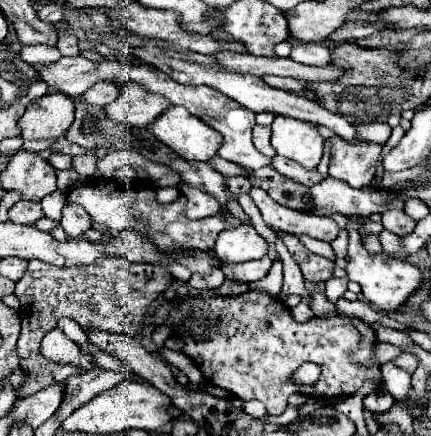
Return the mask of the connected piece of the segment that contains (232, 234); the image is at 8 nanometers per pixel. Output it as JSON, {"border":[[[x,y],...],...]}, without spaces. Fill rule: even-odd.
{"border":[[[238,225],[226,229],[218,235],[214,251],[222,263],[244,263],[252,259],[262,259],[266,255],[268,243],[256,233],[252,225]]]}

